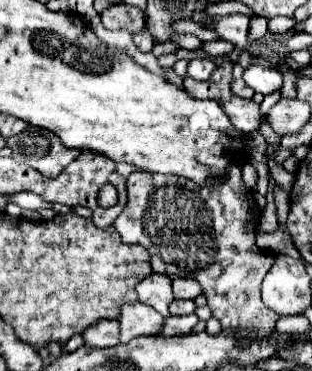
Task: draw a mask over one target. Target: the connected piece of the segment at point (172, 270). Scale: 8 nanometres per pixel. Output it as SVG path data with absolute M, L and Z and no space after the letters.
M231 165L223 179L213 177L205 185L197 185L195 181L183 175L163 175L163 173L149 173L137 171L131 173L127 179L127 205L123 213L115 219L115 229L123 237L125 243L143 245L151 255L151 269L155 273L163 273L171 279L191 277L199 281L207 305L213 311L213 317L221 321L223 329L231 329L237 335L251 335L259 333L261 337L275 331L275 323L279 319L265 303L261 301L261 281L265 279L267 271L273 265L273 255L261 251L255 243L255 231L259 227L259 207L245 187L241 179L241 167Z

